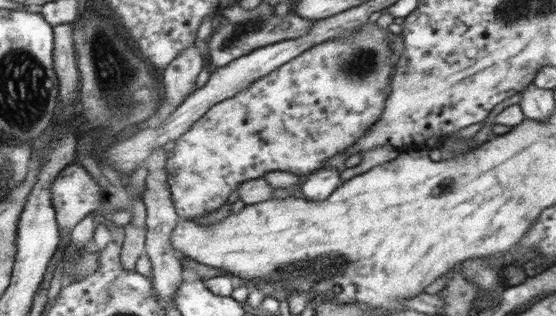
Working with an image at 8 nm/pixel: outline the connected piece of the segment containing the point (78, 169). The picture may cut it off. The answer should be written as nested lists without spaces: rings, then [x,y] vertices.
[[[77,161],[69,164],[52,185],[52,204],[61,229],[60,235],[62,231],[67,231],[66,233],[68,234],[71,233],[79,221],[85,220],[89,213],[95,211],[95,209],[99,209],[101,198],[102,187],[99,187],[99,183],[89,175],[88,171]]]

